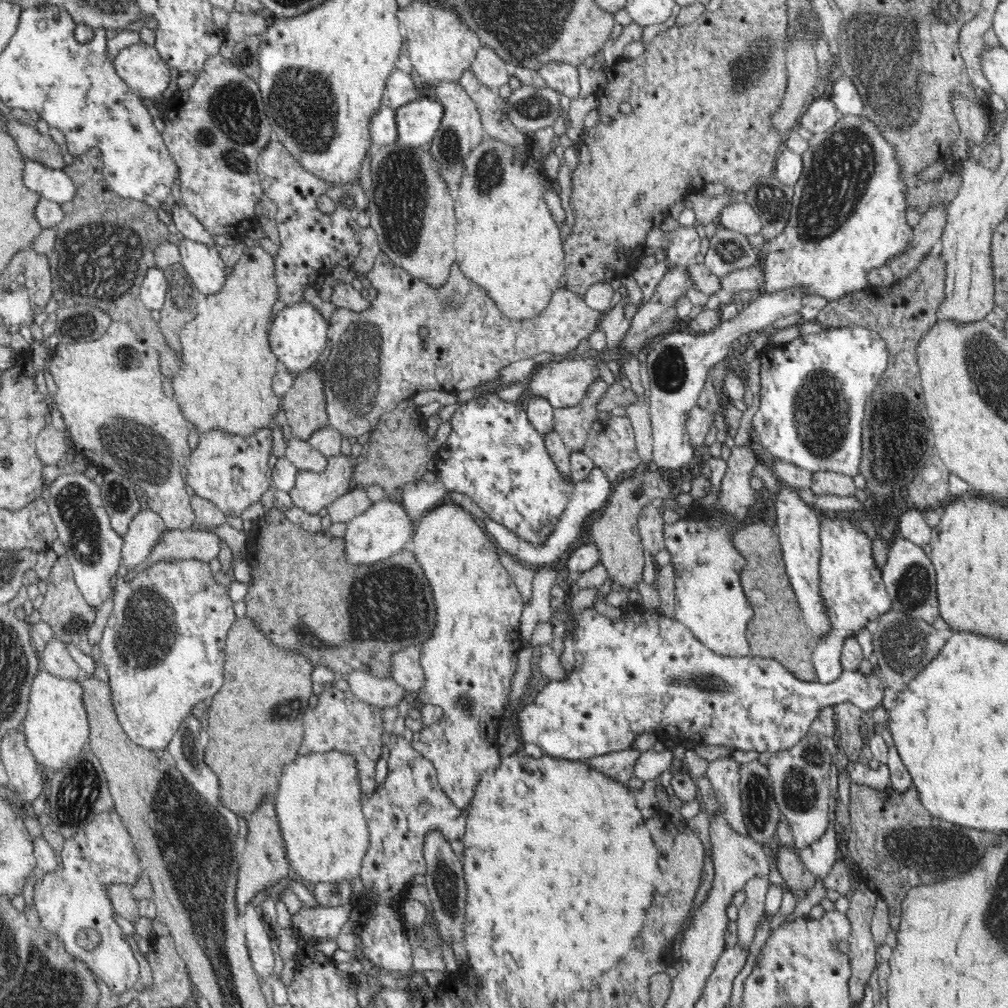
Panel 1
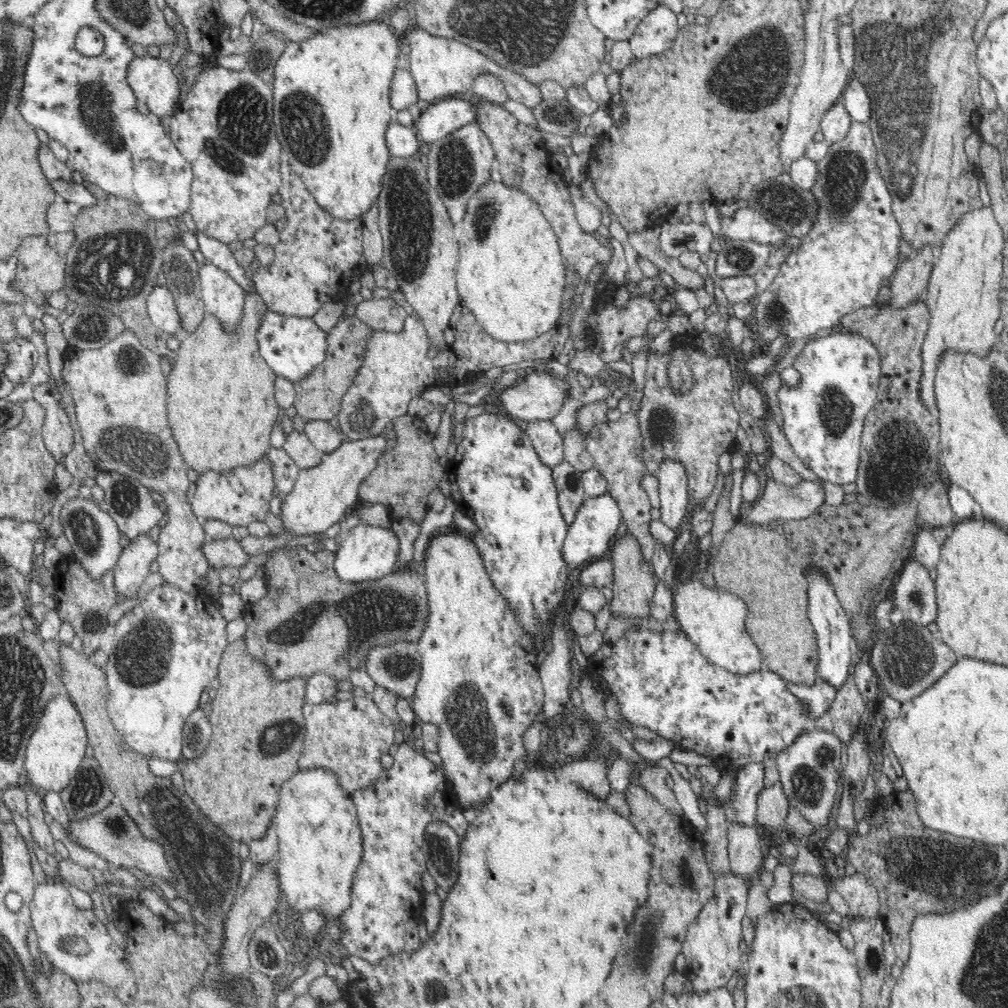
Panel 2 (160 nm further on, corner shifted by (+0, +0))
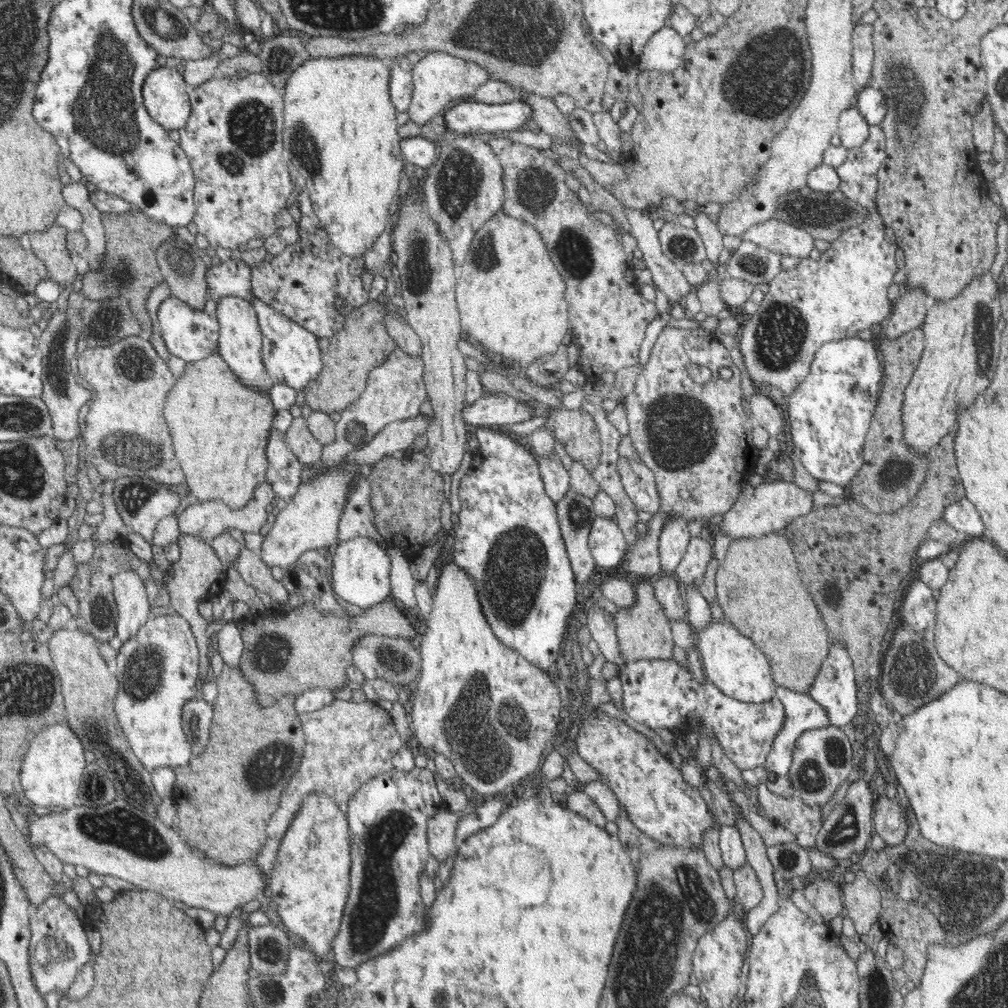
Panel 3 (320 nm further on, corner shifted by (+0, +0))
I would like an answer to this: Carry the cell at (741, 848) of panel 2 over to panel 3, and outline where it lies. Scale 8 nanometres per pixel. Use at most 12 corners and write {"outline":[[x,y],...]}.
{"outline":[[748,861],[734,870],[734,902],[745,919],[764,892]]}

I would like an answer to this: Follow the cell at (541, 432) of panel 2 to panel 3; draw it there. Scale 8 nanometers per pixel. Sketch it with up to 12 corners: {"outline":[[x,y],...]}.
{"outline":[[558,455],[539,457],[546,493],[558,505],[569,492],[569,472]]}

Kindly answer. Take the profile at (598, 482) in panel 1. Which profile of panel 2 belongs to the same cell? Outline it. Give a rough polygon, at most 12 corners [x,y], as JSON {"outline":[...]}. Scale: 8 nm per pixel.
{"outline":[[610,493],[588,497],[566,528],[570,568],[609,557],[623,529]]}

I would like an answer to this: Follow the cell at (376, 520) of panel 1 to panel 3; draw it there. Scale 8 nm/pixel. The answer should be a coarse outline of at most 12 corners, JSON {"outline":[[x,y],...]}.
{"outline":[[358,536],[332,558],[334,596],[370,608],[391,595],[388,552]]}

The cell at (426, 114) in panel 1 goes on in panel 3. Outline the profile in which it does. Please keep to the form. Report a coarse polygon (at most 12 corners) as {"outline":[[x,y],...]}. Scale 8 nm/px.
{"outline":[[462,100],[443,113],[448,131],[526,128],[532,107]]}

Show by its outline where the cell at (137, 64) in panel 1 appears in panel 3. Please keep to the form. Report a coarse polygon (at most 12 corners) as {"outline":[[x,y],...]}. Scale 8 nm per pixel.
{"outline":[[159,67],[145,79],[149,115],[169,131],[186,125],[190,97],[176,69]]}

